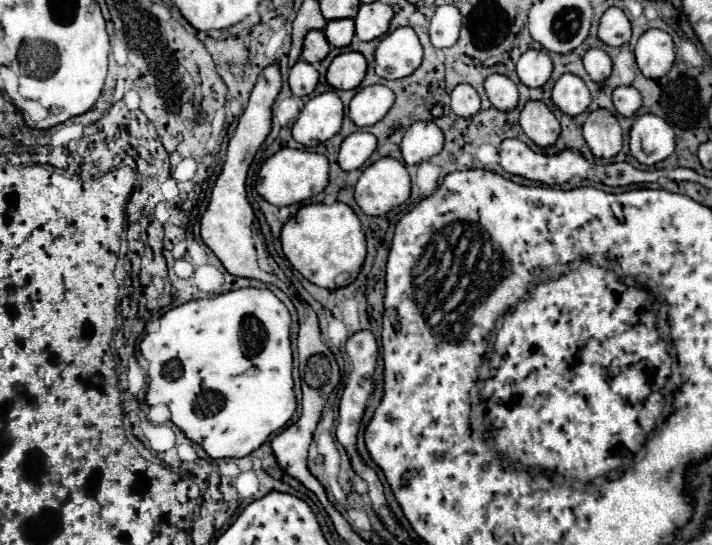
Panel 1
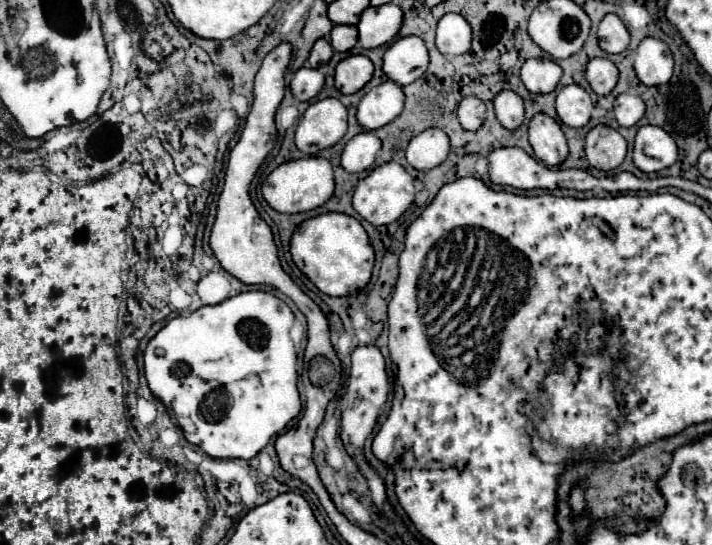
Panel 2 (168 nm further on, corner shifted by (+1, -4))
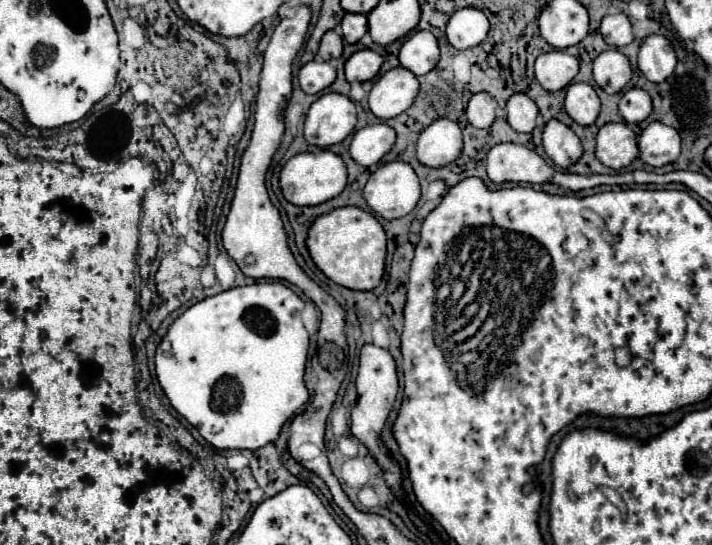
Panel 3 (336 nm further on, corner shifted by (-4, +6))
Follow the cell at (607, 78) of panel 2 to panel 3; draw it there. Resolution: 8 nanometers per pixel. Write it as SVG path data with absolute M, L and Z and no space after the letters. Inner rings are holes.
M616 49L604 51L594 59L594 81L606 93L618 93L632 79L630 61Z

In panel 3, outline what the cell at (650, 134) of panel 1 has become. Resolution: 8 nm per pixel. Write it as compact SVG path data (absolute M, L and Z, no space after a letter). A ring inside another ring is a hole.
M650 123L638 137L640 159L652 167L674 163L680 155L680 135L664 123Z

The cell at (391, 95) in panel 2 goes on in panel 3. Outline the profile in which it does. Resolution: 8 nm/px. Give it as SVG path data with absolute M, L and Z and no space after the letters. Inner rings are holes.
M394 67L374 83L368 105L376 117L392 119L404 113L414 103L418 89L418 77L412 71L404 67Z

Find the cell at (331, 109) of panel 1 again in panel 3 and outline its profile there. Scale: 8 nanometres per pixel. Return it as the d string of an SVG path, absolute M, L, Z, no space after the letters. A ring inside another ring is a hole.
M326 93L306 113L304 137L310 145L330 147L342 143L356 127L356 107L340 93Z

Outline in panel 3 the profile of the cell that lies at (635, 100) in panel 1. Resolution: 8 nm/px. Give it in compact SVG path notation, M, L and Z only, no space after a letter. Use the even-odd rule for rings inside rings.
M628 89L618 107L626 123L642 123L652 113L652 99L642 89Z

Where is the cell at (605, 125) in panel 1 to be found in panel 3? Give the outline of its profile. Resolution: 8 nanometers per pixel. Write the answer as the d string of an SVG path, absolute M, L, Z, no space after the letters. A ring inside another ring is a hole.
M606 123L596 135L596 157L610 169L628 167L638 157L636 133L626 123Z

